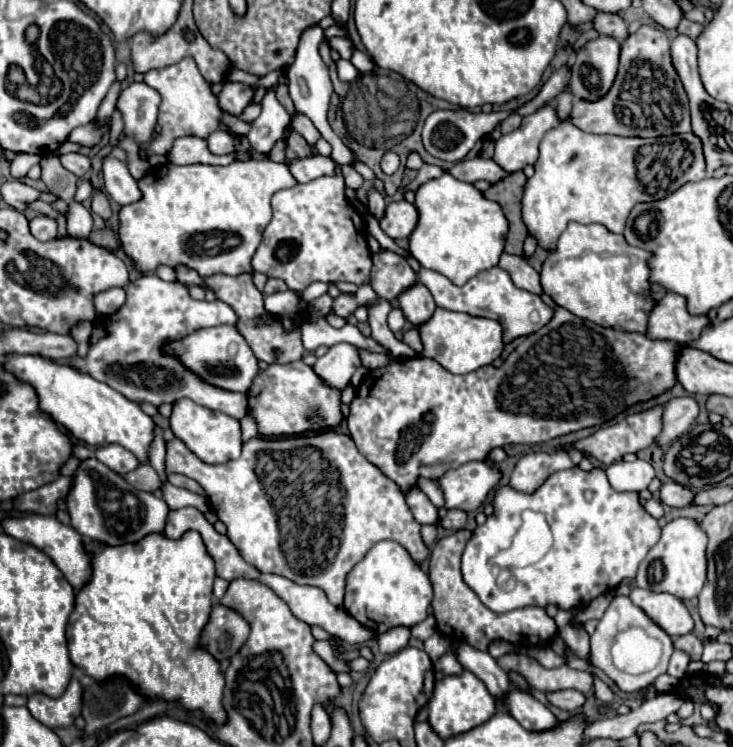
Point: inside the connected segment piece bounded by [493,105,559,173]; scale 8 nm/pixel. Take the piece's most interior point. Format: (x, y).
(513, 151)

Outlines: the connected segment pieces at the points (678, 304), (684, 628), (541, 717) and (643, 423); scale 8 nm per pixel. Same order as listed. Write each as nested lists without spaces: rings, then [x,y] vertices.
[[[667,293],[647,315],[647,337],[685,343],[699,337],[705,325],[709,325],[705,315],[695,317],[687,313],[685,299],[677,293]]]
[[[633,587],[629,599],[643,609],[643,613],[657,623],[669,637],[687,635],[693,631],[693,619],[677,597],[671,597],[669,593],[651,593],[639,587]]]
[[[509,691],[505,697],[505,705],[509,713],[527,729],[527,731],[549,731],[557,727],[555,715],[533,695],[521,691]]]
[[[653,407],[653,409],[637,413],[637,415],[627,415],[621,423],[601,427],[589,437],[575,441],[573,447],[581,453],[585,451],[587,455],[595,457],[597,461],[601,461],[605,465],[611,465],[611,463],[619,461],[625,453],[637,453],[637,451],[641,451],[653,443],[653,439],[659,435],[659,429],[661,429],[661,413],[663,413],[663,407]]]

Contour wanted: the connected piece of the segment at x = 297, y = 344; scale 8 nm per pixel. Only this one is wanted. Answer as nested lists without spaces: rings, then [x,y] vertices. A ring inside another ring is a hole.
[[[175,265],[175,275],[183,285],[205,285],[207,289],[211,289],[217,295],[217,299],[227,303],[237,313],[239,321],[235,327],[245,337],[245,341],[249,343],[249,347],[257,359],[263,359],[267,363],[291,363],[291,361],[299,361],[303,357],[305,349],[301,345],[301,323],[297,323],[291,331],[287,331],[283,327],[283,323],[279,321],[279,317],[267,313],[263,307],[263,293],[253,285],[253,277],[249,273],[241,273],[235,277],[221,275],[221,273],[203,277],[195,269],[189,269],[185,265]],[[261,317],[267,317],[269,323],[259,323]]]

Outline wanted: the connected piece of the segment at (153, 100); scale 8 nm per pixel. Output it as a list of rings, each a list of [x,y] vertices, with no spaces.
[[[143,83],[127,85],[117,101],[117,109],[123,117],[125,137],[133,137],[139,145],[147,145],[157,125],[161,97],[155,89]]]

